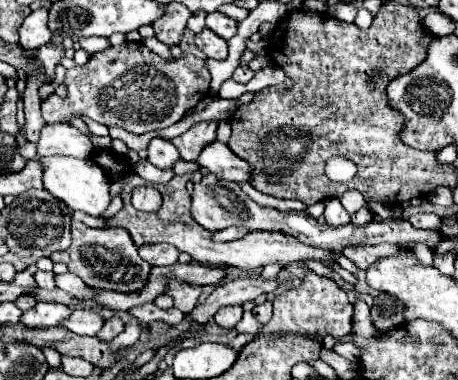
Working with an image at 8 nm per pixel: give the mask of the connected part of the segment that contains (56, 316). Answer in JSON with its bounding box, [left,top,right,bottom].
[21,302,72,328]

